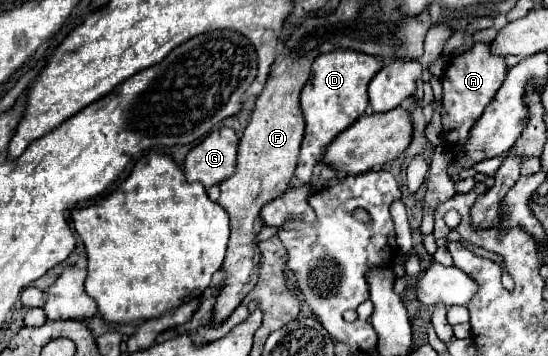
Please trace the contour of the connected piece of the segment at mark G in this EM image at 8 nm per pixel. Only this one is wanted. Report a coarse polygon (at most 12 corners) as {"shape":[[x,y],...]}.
{"shape":[[216,129],[186,155],[184,175],[206,189],[236,171],[238,137]]}

